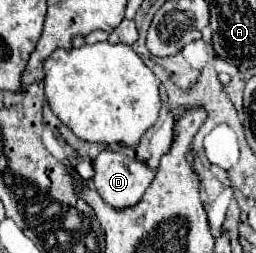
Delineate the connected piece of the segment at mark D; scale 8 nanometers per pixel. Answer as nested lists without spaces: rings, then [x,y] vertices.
[[[101,151],[93,161],[93,169],[93,187],[107,205],[119,211],[137,205],[155,179],[155,171],[147,163],[115,151]]]

